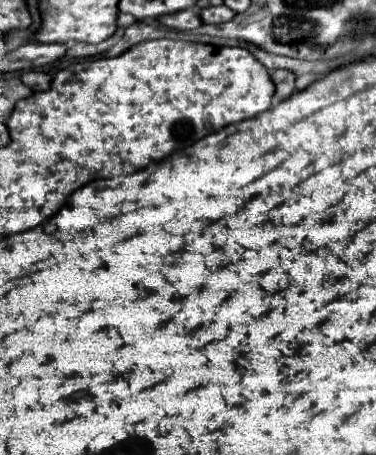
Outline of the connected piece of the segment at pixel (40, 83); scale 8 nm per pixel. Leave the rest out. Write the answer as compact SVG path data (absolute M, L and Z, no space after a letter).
M26 71L22 75L22 83L32 91L46 91L50 89L50 77L42 71Z

